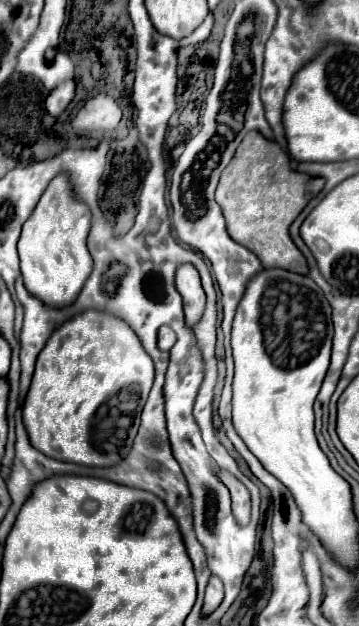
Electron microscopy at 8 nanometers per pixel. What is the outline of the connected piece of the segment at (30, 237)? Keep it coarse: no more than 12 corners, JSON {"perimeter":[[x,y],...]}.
{"perimeter":[[58,173],[22,225],[20,269],[50,307],[92,273],[92,213]]}

